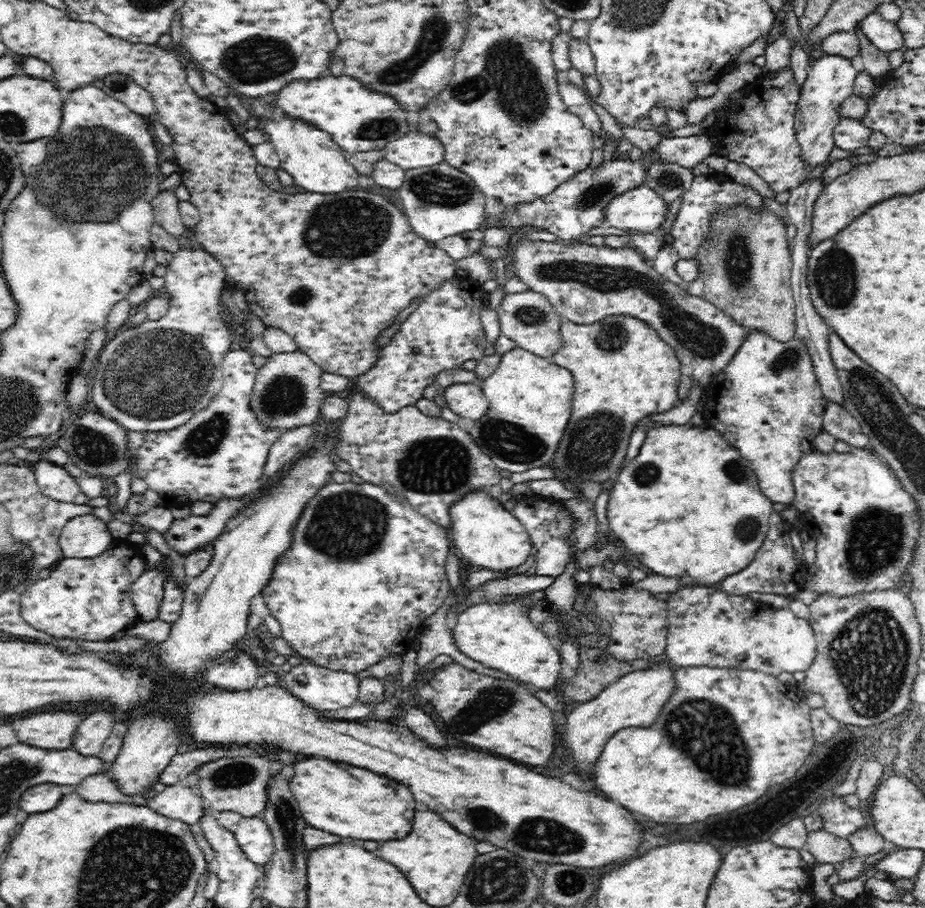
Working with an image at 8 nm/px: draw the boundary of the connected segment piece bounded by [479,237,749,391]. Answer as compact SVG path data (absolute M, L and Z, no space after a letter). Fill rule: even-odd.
M525 237L514 248L483 245L479 253L491 261L512 262L515 276L530 291L543 294L562 321L592 324L606 316L626 315L648 323L675 350L679 361L692 368L692 383L705 391L713 376L732 360L749 331L710 301L692 296L680 285L668 281L652 263L631 248L609 248L588 243L562 246Z

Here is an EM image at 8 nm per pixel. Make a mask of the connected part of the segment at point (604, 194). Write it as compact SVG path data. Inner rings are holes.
M608 160L600 168L584 168L578 170L570 180L560 182L552 192L546 196L537 197L532 201L521 201L516 212L508 212L500 224L506 228L520 228L520 226L534 226L556 234L564 241L573 241L584 236L586 230L598 228L606 223L606 208L615 196L623 192L638 188L646 181L646 166L642 160L628 162L628 160Z

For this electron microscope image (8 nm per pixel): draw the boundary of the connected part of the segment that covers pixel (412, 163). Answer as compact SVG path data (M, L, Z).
M408 132L383 149L382 158L398 164L405 172L444 162L445 150L439 138L424 132Z

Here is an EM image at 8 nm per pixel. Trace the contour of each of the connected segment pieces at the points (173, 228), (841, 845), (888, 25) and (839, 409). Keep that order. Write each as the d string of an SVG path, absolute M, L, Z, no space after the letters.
M162 190L152 199L151 203L156 224L162 226L176 239L183 240L186 226L181 219L182 215L180 215L178 208L179 202L180 200L174 193Z
M823 828L814 832L807 832L808 852L816 861L822 864L836 865L851 857L849 840L830 834Z
M879 12L867 14L858 24L862 34L876 48L886 52L904 48L904 35L896 28L896 22L884 19Z
M826 399L826 401L823 429L832 434L834 438L848 443L851 448L858 447L873 451L869 436L864 434L856 418L840 404L834 403L830 399Z

